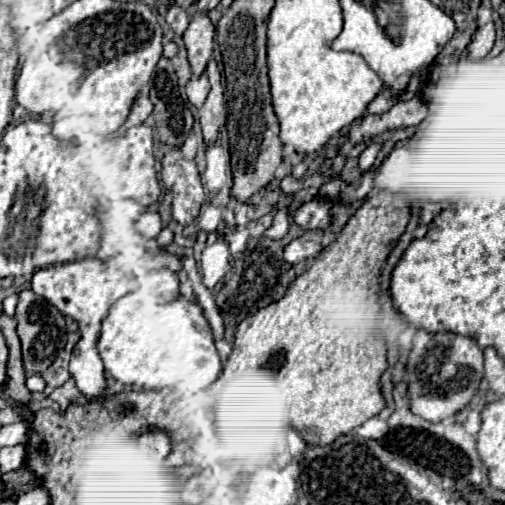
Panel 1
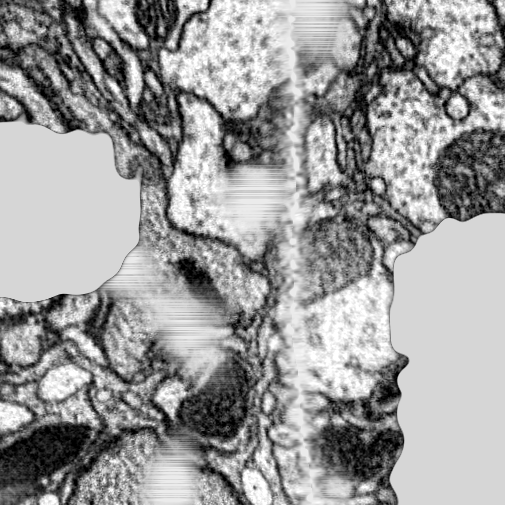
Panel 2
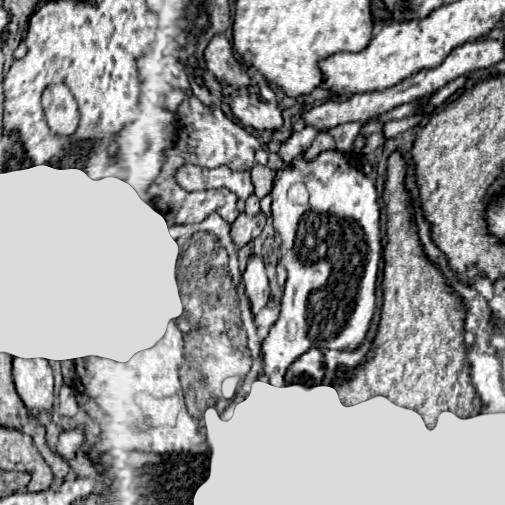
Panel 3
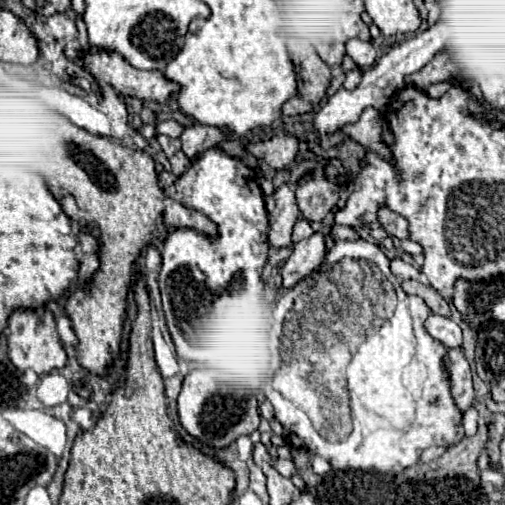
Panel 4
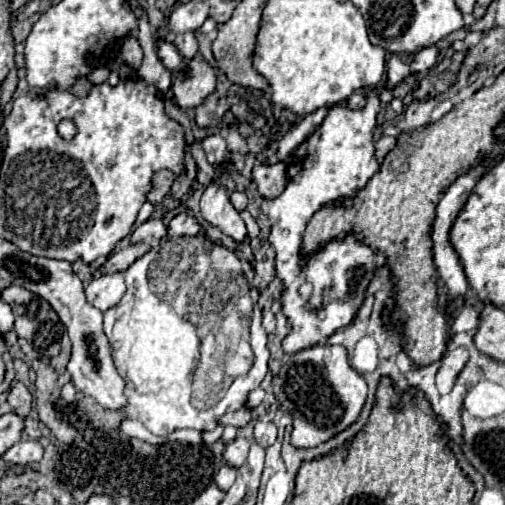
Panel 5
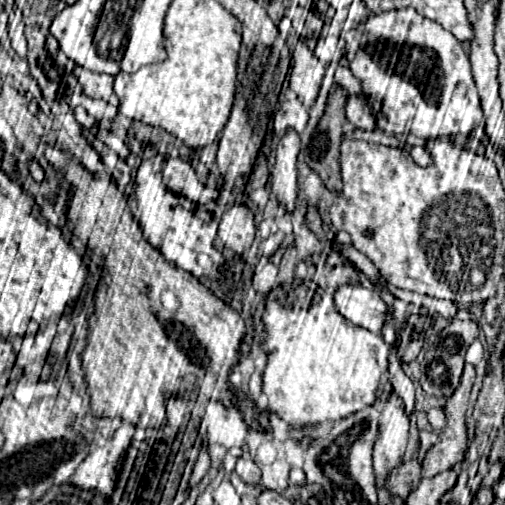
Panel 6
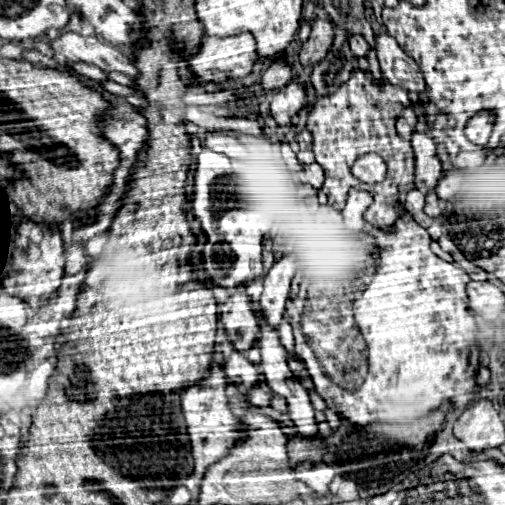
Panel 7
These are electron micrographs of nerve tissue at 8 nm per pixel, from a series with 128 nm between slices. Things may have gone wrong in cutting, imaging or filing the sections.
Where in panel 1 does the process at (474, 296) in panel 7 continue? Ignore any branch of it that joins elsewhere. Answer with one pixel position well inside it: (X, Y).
(158, 283)

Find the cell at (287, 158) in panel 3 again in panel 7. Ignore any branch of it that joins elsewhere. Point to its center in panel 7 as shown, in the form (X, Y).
(315, 175)

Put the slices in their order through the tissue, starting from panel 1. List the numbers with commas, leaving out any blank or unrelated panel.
1, 6, 2, 5, 4, 3, 7

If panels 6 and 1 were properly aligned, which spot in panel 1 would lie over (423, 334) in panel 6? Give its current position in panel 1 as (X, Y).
(66, 300)

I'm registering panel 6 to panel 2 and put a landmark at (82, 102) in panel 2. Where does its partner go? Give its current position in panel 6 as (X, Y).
(35, 127)

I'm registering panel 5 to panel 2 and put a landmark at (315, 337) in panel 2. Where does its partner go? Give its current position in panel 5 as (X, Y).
(205, 360)

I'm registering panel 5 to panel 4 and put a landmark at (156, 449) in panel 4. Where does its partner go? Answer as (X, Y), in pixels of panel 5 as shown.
(381, 423)

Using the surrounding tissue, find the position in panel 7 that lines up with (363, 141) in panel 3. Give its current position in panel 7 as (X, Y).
(204, 116)

